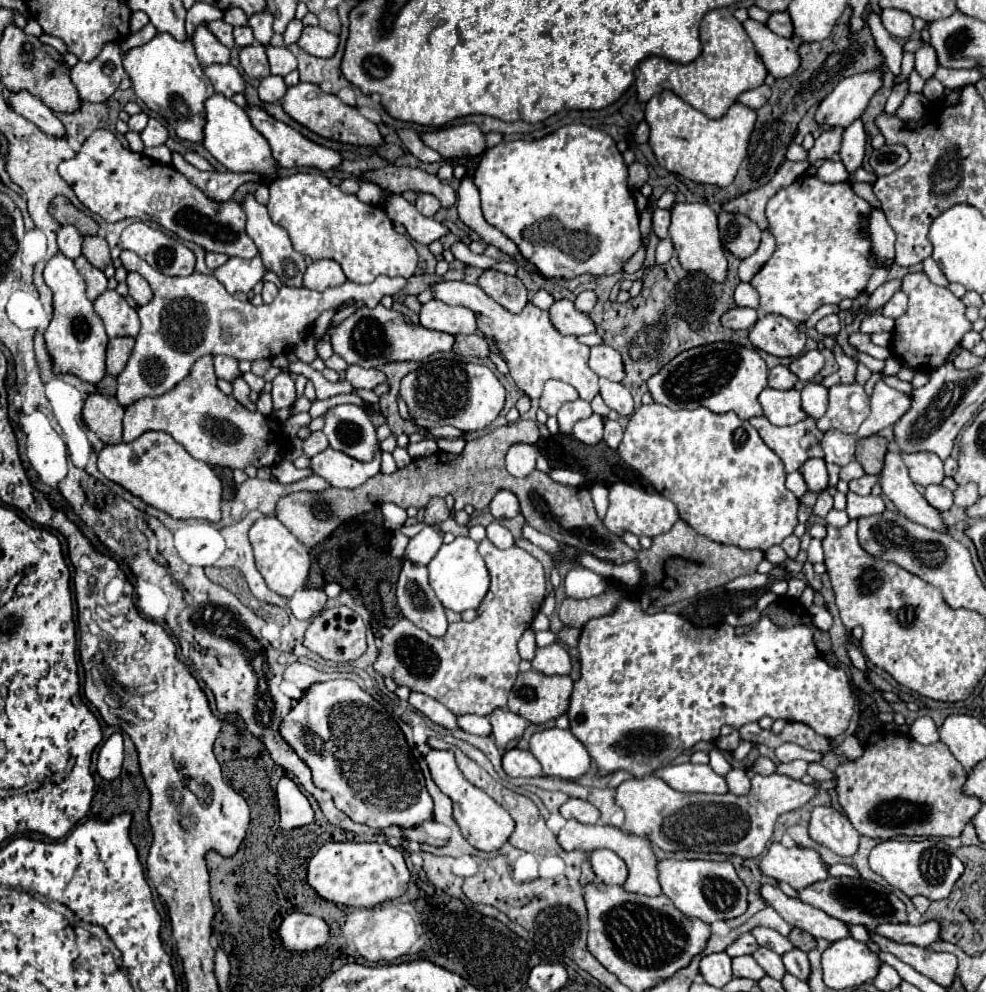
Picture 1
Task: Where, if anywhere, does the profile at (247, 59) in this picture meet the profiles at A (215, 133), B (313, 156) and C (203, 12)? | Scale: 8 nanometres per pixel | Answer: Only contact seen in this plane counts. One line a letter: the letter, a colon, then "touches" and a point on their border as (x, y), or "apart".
A: apart
B: apart
C: apart

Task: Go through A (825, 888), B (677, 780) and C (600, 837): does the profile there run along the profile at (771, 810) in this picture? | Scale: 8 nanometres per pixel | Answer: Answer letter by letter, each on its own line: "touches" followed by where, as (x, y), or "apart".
A: apart
B: touches (686, 792)
C: touches (643, 835)

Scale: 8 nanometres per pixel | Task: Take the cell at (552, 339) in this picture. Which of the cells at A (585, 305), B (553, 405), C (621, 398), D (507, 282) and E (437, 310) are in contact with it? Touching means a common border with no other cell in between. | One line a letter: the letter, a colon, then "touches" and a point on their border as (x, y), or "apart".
A: apart
B: touches (563, 382)
C: touches (598, 385)
D: touches (499, 303)
E: touches (461, 306)

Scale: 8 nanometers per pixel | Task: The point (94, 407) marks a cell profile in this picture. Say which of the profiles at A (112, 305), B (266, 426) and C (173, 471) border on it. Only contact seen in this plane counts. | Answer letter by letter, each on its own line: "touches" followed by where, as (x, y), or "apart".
A: apart
B: touches (122, 424)
C: touches (114, 444)

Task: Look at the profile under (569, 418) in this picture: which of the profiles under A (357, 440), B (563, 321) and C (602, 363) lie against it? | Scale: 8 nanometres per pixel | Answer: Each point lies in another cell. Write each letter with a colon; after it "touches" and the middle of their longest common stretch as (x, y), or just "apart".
A: apart
B: apart
C: apart

